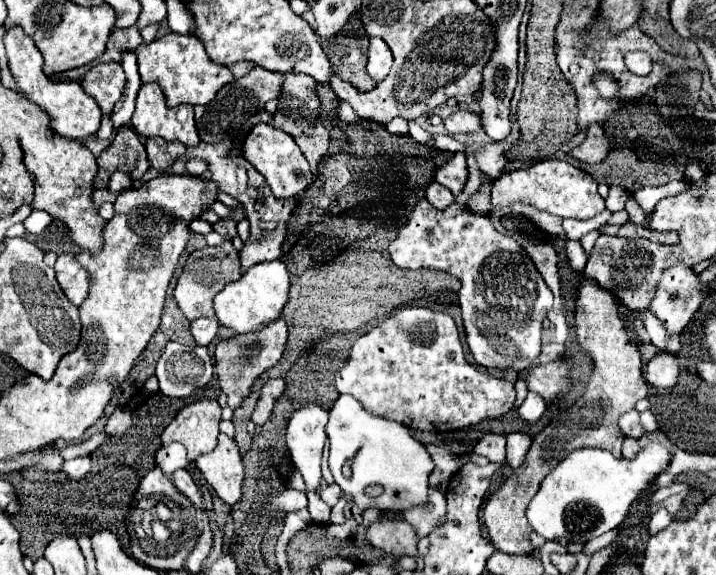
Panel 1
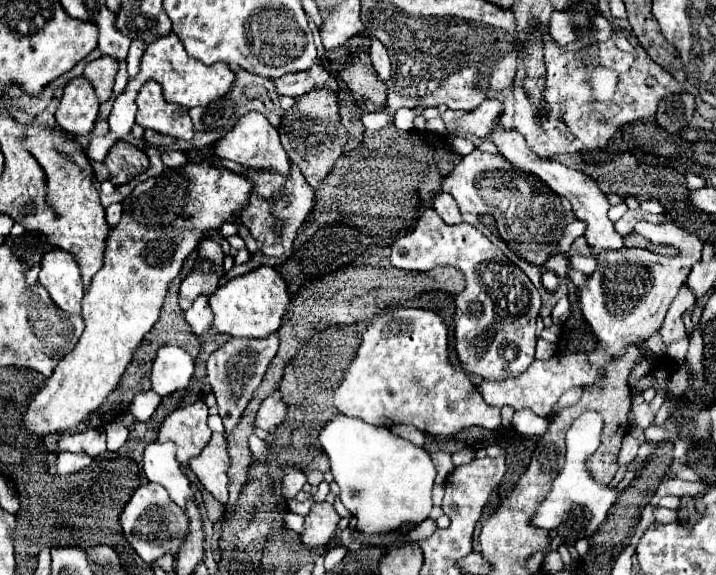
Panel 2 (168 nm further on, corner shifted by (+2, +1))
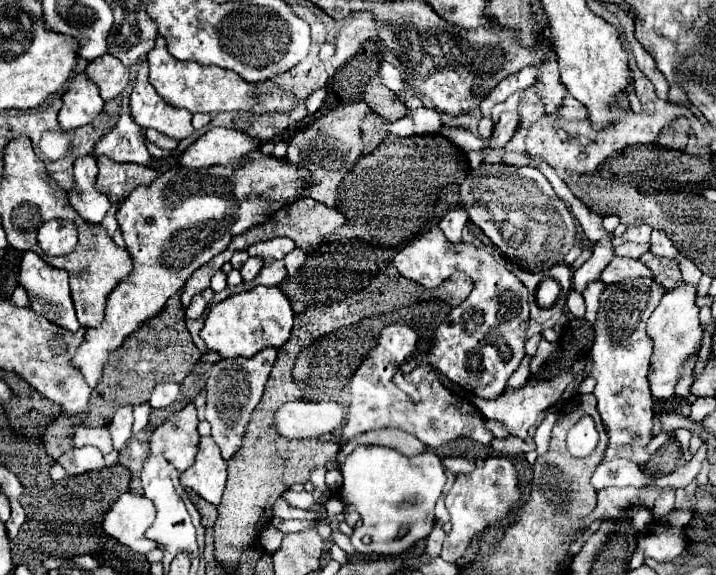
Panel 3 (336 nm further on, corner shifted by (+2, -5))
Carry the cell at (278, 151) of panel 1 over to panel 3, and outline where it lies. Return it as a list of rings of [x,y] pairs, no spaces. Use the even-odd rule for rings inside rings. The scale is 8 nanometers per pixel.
[[[210,128],[180,154],[178,162],[184,168],[208,168],[216,164],[228,166],[242,162],[244,156],[256,148],[258,140],[250,138],[246,132]]]

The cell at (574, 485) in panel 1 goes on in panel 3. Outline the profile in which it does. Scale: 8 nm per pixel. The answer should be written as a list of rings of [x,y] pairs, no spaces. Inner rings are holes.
[[[590,416],[580,418],[568,432],[568,452],[572,456],[588,456],[598,444],[598,430]]]

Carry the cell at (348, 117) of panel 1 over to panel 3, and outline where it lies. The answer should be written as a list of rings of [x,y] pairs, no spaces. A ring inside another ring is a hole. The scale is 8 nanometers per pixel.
[[[408,114],[406,118],[400,118],[398,122],[392,122],[390,134],[392,134],[392,136],[412,136],[412,134],[414,134],[414,122],[412,122],[412,116]]]

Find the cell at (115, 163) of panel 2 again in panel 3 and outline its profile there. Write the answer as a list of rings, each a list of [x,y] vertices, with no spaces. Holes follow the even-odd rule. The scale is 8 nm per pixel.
[[[106,156],[96,158],[96,162],[98,162],[96,188],[102,194],[106,194],[112,204],[126,200],[136,186],[148,186],[158,176],[158,172],[148,166],[120,164]],[[108,190],[112,190],[112,192],[108,192]]]

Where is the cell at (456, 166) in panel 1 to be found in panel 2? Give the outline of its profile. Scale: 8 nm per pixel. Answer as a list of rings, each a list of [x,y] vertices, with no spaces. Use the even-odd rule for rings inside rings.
[[[470,152],[442,180],[442,190],[452,194],[462,212],[490,214],[496,218],[498,234],[524,260],[542,266],[552,254],[562,236],[564,226],[572,220],[572,206],[560,194],[554,194],[542,180],[512,166],[502,156]]]

